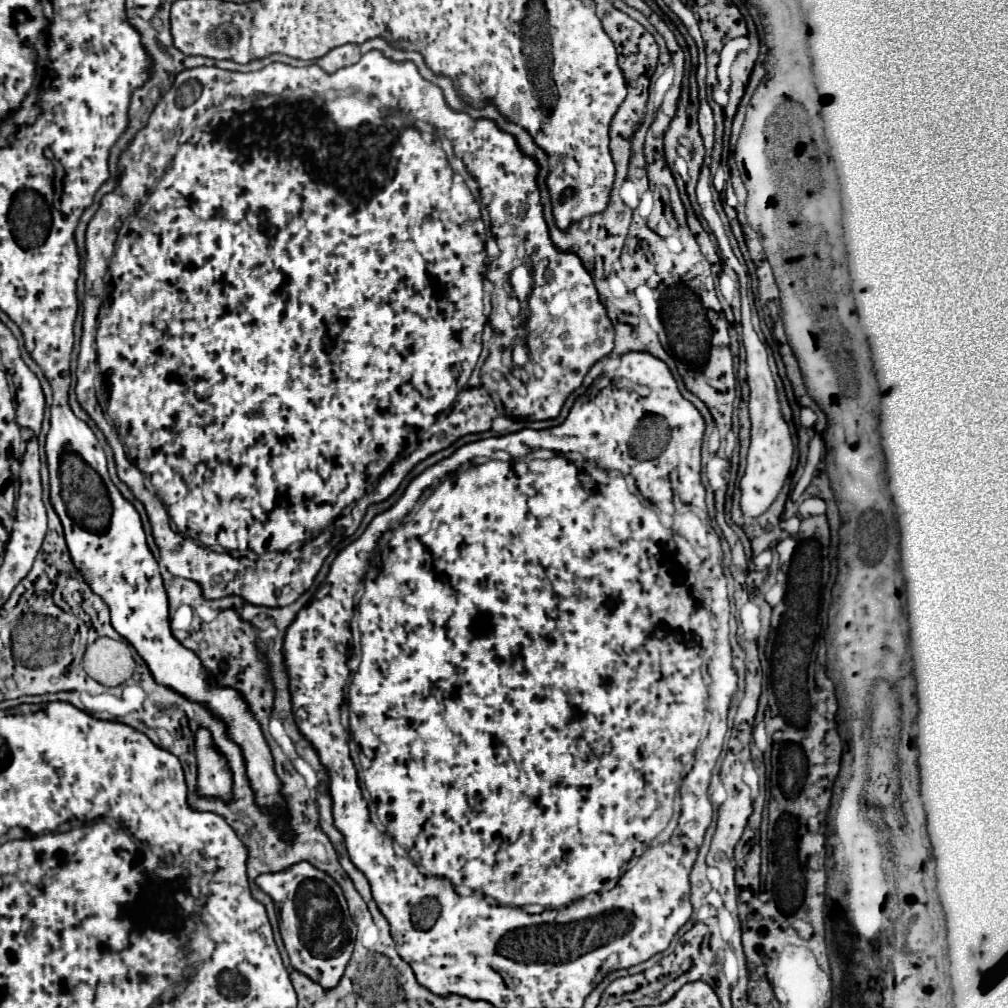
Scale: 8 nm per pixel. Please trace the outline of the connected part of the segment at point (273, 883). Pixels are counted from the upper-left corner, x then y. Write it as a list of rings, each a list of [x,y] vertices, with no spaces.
[[[301,862],[277,874],[257,876],[257,886],[269,894],[275,904],[279,904],[279,928],[291,958],[291,966],[317,982],[323,990],[335,988],[353,954],[357,934],[357,928],[347,912],[343,892],[335,880],[311,864]]]

